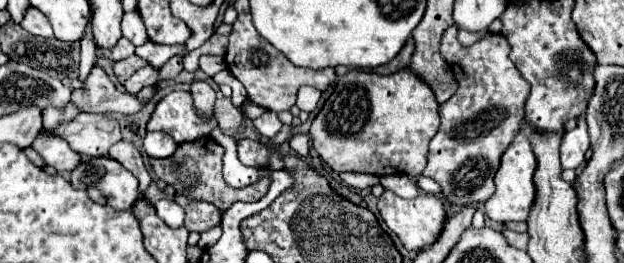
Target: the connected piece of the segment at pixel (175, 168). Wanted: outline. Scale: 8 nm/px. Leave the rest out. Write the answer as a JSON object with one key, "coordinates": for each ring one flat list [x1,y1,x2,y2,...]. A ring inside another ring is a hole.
{"coordinates":[[203,137,201,141,191,141,191,143,183,143,177,147,177,151,173,153,173,157,165,157,165,159,149,159,155,175,165,181,167,185,175,187,177,195,185,195,189,199,201,199,201,201,209,201,213,203,217,209,225,211,229,209,229,205,233,205,235,201,259,201,267,189,269,189,269,179,259,179,257,183,243,187,243,189,235,189,229,187,223,181,221,175,221,165,223,165,223,153,225,149,215,143,211,137]]}

